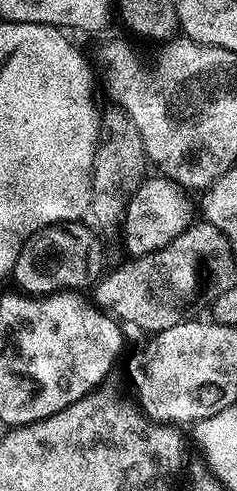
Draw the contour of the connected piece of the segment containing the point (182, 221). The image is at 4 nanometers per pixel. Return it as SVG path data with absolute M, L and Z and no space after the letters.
M164 177L156 178L146 178L145 182L139 185L139 189L133 194L125 210L123 220L125 247L130 251L128 254L133 257L153 254L163 249L195 222L193 216L195 203L189 200L190 192L175 181Z

